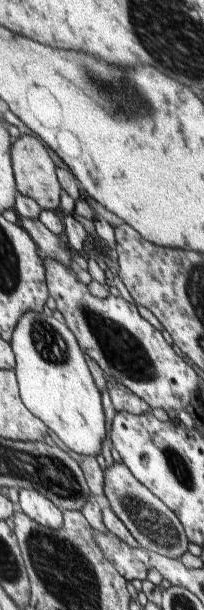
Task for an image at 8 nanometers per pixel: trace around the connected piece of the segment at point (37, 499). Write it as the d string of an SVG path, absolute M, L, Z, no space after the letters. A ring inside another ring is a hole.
M20 489L19 494L17 506L29 518L50 529L58 529L63 526L63 511L59 510L51 500L33 489Z

